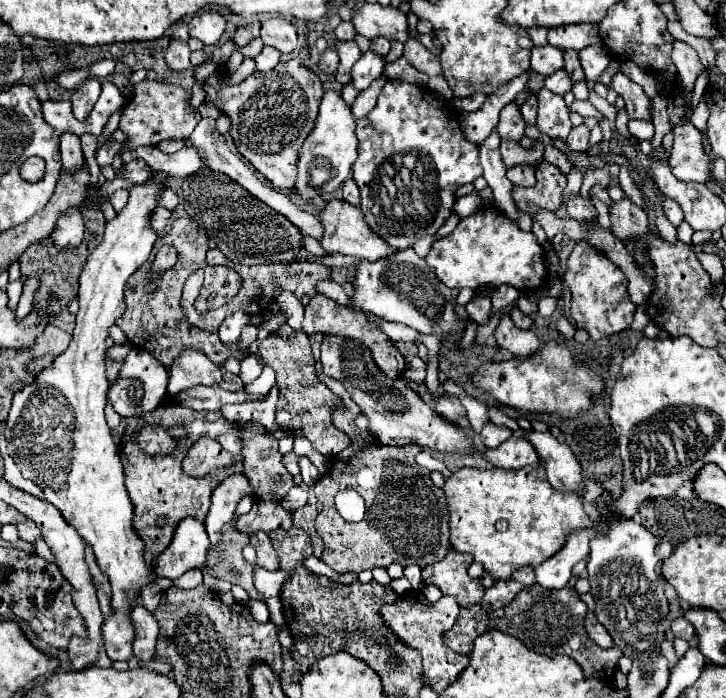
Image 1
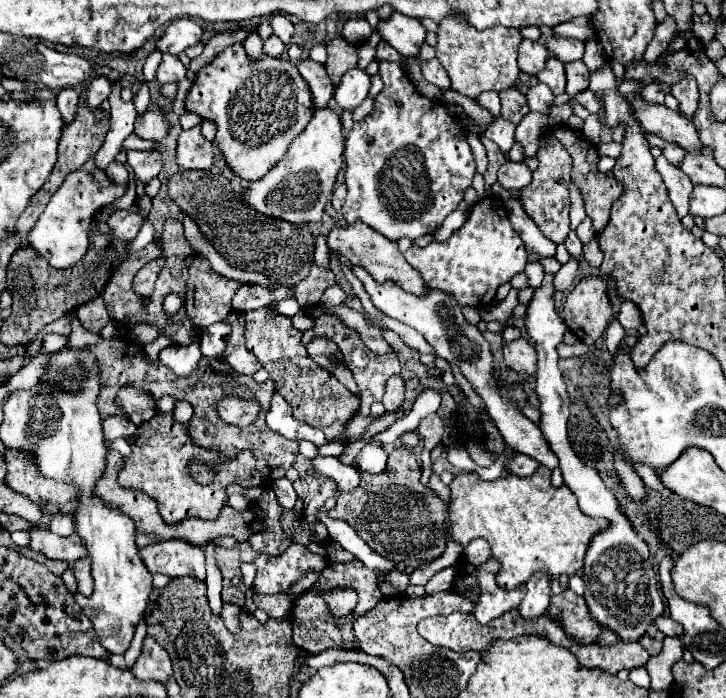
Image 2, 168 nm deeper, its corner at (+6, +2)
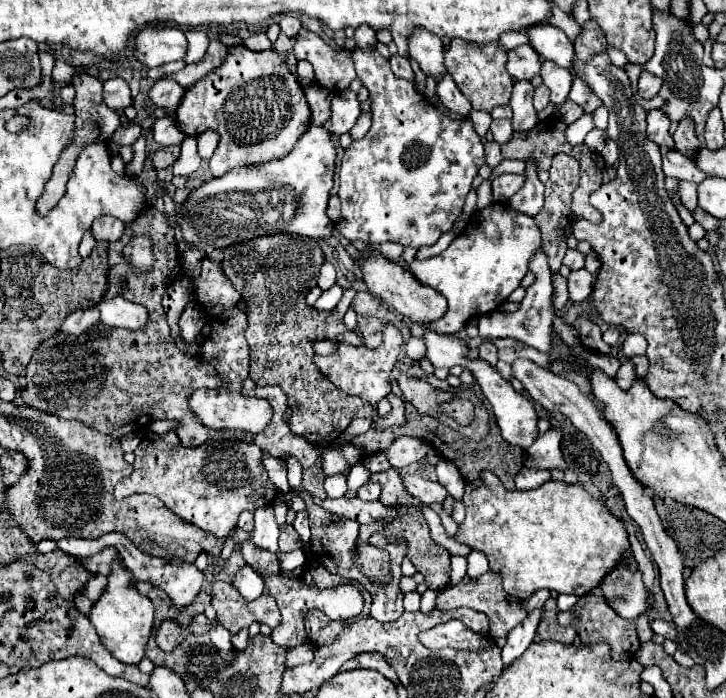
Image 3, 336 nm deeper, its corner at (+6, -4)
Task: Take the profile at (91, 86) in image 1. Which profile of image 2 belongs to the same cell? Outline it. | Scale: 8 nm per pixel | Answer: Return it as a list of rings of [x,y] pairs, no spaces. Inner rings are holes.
[[[97,76],[91,86],[89,86],[89,96],[87,96],[87,104],[91,108],[97,108],[101,102],[105,102],[109,98],[113,90],[113,80],[109,80],[107,76]]]

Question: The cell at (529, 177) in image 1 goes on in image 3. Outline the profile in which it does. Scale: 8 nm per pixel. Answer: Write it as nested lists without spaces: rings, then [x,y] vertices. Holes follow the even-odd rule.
[[[503,174],[493,180],[493,200],[509,200],[515,192],[519,192],[525,184],[525,176],[521,174]]]

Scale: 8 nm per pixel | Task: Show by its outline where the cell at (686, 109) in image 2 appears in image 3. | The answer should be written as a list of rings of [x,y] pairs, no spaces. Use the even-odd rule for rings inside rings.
[[[689,116],[679,120],[679,126],[677,126],[675,134],[673,134],[673,140],[675,140],[675,148],[681,154],[693,158],[693,150],[697,150],[697,146],[701,146],[701,140],[697,138],[695,124],[693,124],[693,120]]]

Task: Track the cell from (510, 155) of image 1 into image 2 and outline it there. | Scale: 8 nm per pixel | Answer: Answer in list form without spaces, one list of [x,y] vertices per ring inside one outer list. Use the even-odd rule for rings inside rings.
[[[495,118],[493,124],[485,130],[485,136],[489,140],[493,140],[503,152],[509,152],[511,146],[515,144],[515,126],[509,124],[509,120],[503,120],[503,118]]]

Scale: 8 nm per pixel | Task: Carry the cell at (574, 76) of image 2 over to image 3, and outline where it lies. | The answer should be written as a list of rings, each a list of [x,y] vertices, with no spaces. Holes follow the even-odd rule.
[[[573,76],[573,86],[571,86],[571,92],[569,92],[569,100],[579,104],[585,110],[585,114],[591,114],[597,106],[601,106],[601,100],[595,96],[595,92],[579,76]]]

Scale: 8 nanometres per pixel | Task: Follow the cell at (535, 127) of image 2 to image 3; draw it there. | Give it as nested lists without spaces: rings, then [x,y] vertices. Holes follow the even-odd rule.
[[[533,158],[525,160],[527,168],[525,168],[525,176],[527,182],[525,186],[509,200],[509,206],[521,214],[529,214],[535,216],[541,206],[543,206],[543,184],[537,178],[537,162]]]

